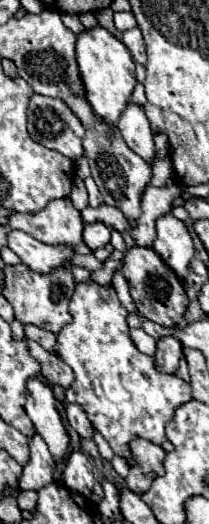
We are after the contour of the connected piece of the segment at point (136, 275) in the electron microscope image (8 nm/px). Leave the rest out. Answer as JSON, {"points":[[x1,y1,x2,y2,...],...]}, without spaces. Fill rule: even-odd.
{"points":[[133,245,123,253,123,261,121,261,121,273,129,283,131,289,131,297,139,309,139,313,149,319,155,321,159,325,165,327,175,327,181,317,183,311,189,303,187,293,185,293,185,283,181,277,175,275,175,271,163,261,163,257,153,251,153,247,141,247,141,245]]}

